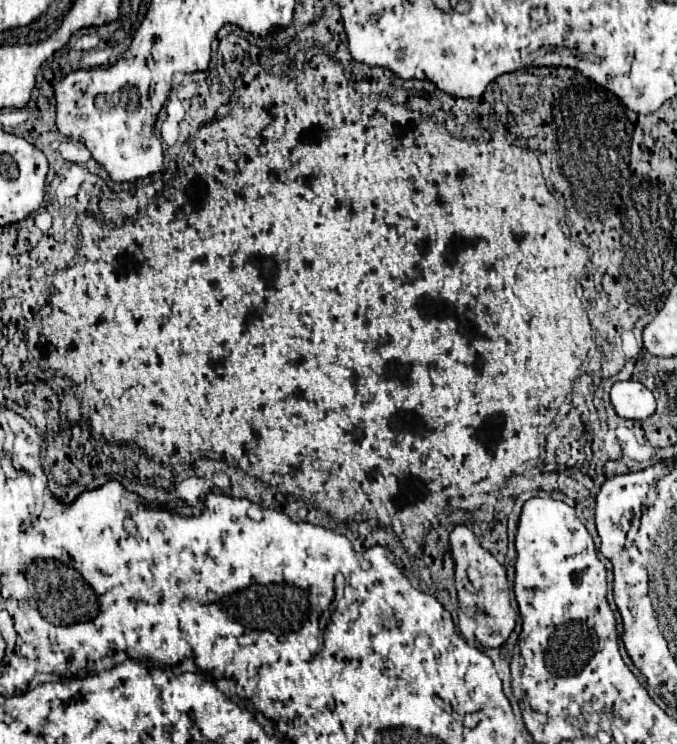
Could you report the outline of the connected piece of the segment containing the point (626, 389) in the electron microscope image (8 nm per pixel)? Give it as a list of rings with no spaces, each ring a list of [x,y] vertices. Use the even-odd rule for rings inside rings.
[[[617,381],[611,387],[611,403],[625,419],[647,419],[655,413],[655,397],[639,381]]]

